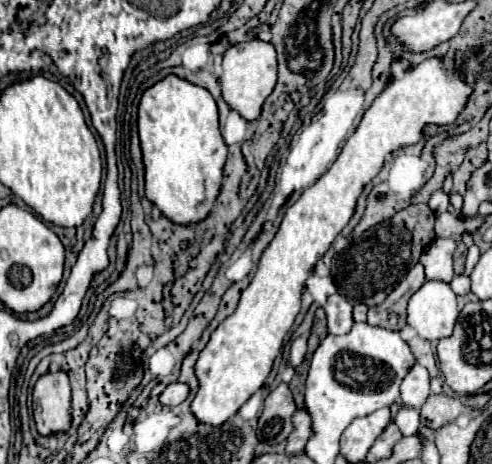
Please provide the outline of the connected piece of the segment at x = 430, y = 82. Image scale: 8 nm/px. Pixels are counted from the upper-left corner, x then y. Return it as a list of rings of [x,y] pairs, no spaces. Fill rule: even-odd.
[[[427,58],[407,70],[403,78],[391,80],[373,100],[361,124],[345,142],[335,164],[313,186],[309,186],[293,206],[287,208],[279,232],[263,252],[251,284],[241,294],[237,310],[217,326],[209,344],[201,352],[195,366],[199,392],[191,404],[197,420],[221,426],[263,386],[281,352],[283,340],[299,314],[301,294],[309,272],[355,214],[363,188],[381,172],[385,156],[403,146],[417,144],[423,138],[425,126],[455,124],[471,94],[473,88],[463,78],[461,64],[455,58],[447,70],[443,58]]]

